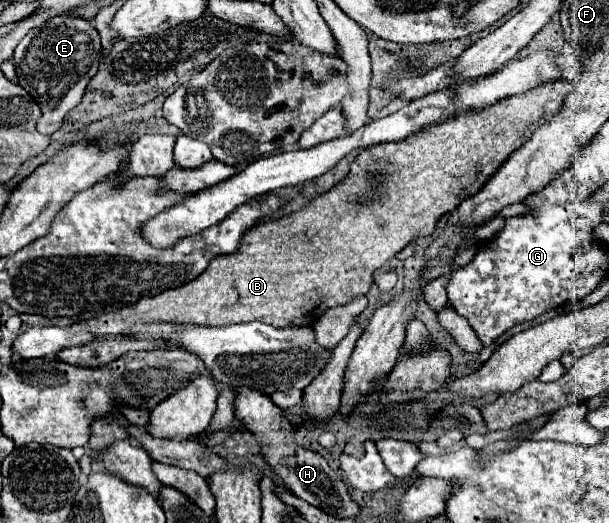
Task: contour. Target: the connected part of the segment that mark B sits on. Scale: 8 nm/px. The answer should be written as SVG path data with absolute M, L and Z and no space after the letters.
M558 79L558 81L546 81L546 83L540 83L538 87L534 89L528 89L524 93L518 93L518 95L512 95L512 97L506 97L504 101L498 101L496 105L488 105L480 111L466 111L466 113L460 113L460 117L452 117L448 121L442 121L442 123L436 123L436 125L430 125L426 129L420 129L418 133L406 137L404 141L390 141L390 143L380 143L380 145L372 145L372 147L366 147L358 157L356 161L352 163L352 169L348 173L348 177L344 181L340 181L334 189L330 189L328 193L324 195L318 195L312 203L308 203L302 211L296 211L288 217L282 217L278 221L266 221L266 223L256 223L254 227L250 227L244 235L242 235L242 241L240 241L240 247L232 253L232 255L218 255L214 261L210 261L208 269L196 277L196 281L190 281L190 283L184 283L176 289L168 289L156 297L142 297L138 303L134 305L128 305L128 307L122 307L122 309L116 309L116 311L110 311L110 313L104 313L100 317L94 317L94 319L88 319L88 321L82 321L82 323L74 323L70 327L72 333L80 333L80 331L86 331L90 335L94 335L94 339L88 343L88 345L80 345L80 347L68 347L68 349L62 349L60 353L56 353L56 359L58 361L64 361L64 363L70 363L70 365L80 365L80 367L102 367L102 365L108 365L112 361L116 361L118 357L122 357L124 353L128 351L144 351L144 349L168 349L172 345L166 345L164 341L160 339L140 339L138 337L138 331L136 331L136 325L142 323L142 325L150 325L150 323L174 323L174 325L204 325L204 327L224 327L224 325L232 325L232 323L250 323L250 321L260 321L260 323L268 323L268 325L274 325L274 327L302 327L302 325L314 325L316 319L330 307L336 307L336 305L344 305L348 303L352 297L356 295L366 295L370 291L370 285L372 285L372 273L376 269L380 269L388 259L392 259L398 251L402 251L410 241L418 239L418 237L426 237L426 235L432 235L438 219L442 215L448 215L452 213L464 199L476 195L484 183L498 171L498 167L510 157L510 153L514 153L518 147L524 145L526 141L526 135L528 135L528 125L530 123L536 123L538 119L544 119L546 115L556 115L560 109L564 106L564 99L567 95L573 92L574 86L571 82L564 79Z

